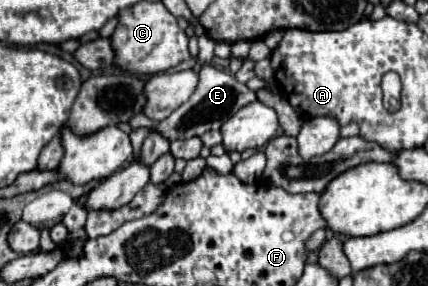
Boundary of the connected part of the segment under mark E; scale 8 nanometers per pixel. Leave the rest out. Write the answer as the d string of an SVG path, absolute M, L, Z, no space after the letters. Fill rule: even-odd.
M201 65L199 71L199 83L195 93L189 97L187 103L183 103L179 109L175 109L167 119L163 119L161 123L155 123L153 127L139 127L131 131L131 143L133 143L133 153L137 155L143 139L151 133L157 131L163 137L167 137L169 141L177 141L177 139L189 139L189 137L201 137L203 133L211 131L211 129L219 129L221 123L225 123L231 115L237 113L237 109L249 105L257 101L255 91L247 89L247 85L239 83L231 73L227 71L219 71L211 65Z

